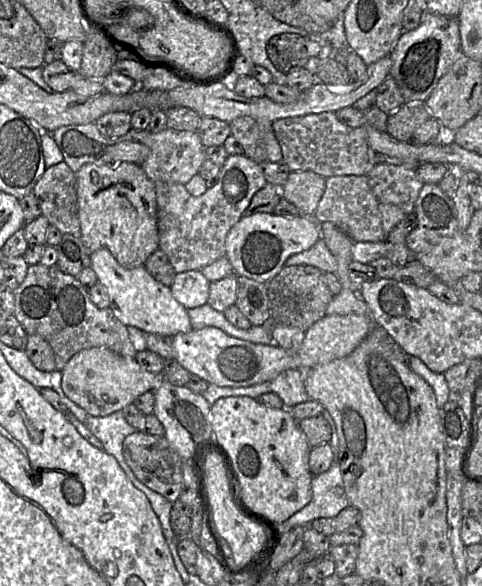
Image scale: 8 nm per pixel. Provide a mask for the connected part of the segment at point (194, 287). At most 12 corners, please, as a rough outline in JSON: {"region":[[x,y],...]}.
{"region":[[200,270],[180,272],[170,286],[187,310],[208,302]]}

